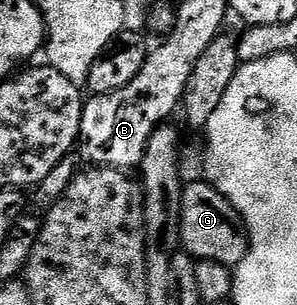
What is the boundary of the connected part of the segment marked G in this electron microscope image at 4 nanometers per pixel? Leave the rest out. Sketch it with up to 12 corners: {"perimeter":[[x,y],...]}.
{"perimeter":[[208,181],[182,192],[180,249],[235,268],[249,255],[236,208]]}

